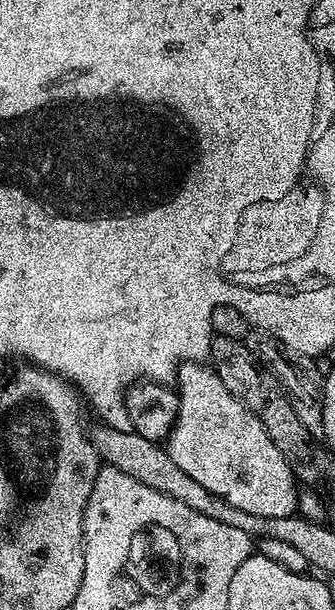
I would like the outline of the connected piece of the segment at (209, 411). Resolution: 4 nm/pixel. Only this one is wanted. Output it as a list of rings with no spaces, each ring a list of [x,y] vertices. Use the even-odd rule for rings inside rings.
[[[184,361],[177,368],[177,383],[178,379],[179,412],[175,426],[165,440],[169,457],[173,457],[177,467],[183,473],[189,473],[197,485],[205,485],[211,495],[227,500],[229,505],[245,513],[270,519],[296,514],[301,494],[300,488],[295,488],[297,475],[287,456],[269,437],[267,426],[223,384],[210,366],[199,361]]]

